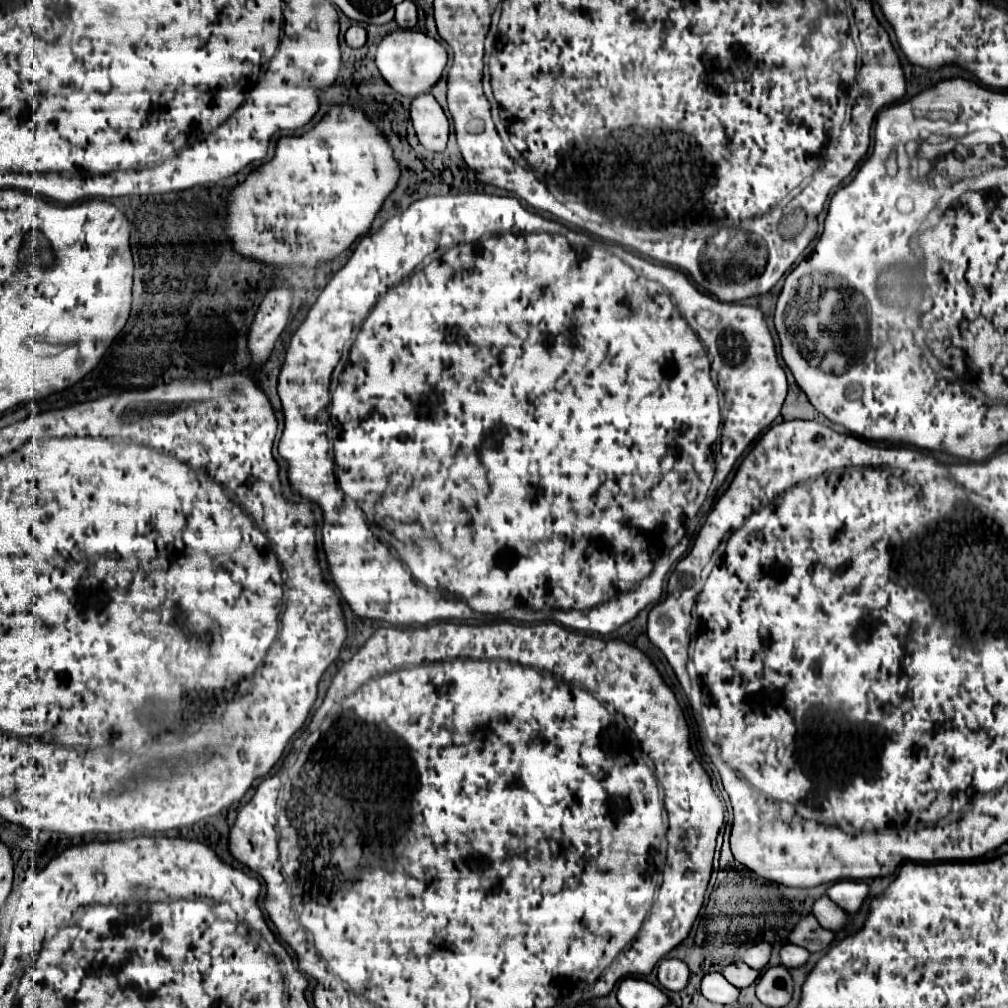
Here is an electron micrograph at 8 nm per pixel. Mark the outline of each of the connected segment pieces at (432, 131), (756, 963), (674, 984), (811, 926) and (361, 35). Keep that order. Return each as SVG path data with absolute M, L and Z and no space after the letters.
M430 92L414 98L410 116L420 144L432 152L444 152L450 136L450 124L444 116L442 106L434 100Z
M758 944L756 948L750 948L746 954L744 954L744 962L748 966L752 966L754 970L762 970L768 960L770 960L770 954L772 954L772 944Z
M664 958L658 964L658 980L666 990L674 990L674 992L684 990L688 984L688 976L690 976L690 970L682 960Z
M814 916L802 918L794 926L794 930L790 932L790 942L796 944L796 946L806 948L808 952L826 950L834 942L834 938L836 938L836 934L832 930L822 928Z
M352 24L348 30L346 30L346 44L352 46L352 48L362 48L366 44L366 30L360 26L360 24Z

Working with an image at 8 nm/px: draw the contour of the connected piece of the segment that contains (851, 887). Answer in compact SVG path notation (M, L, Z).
M850 880L836 882L834 886L830 886L826 890L828 898L834 900L840 908L844 908L850 914L854 914L862 908L868 892L870 892L870 888L866 882L850 882Z

